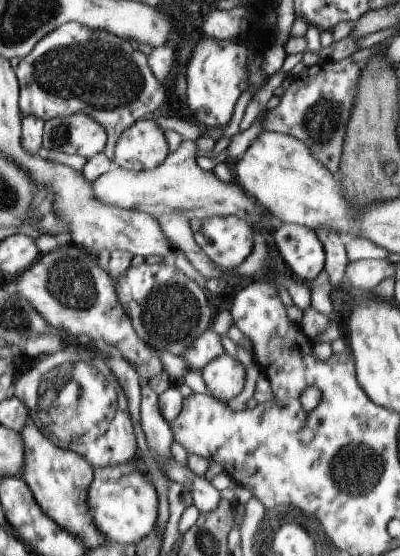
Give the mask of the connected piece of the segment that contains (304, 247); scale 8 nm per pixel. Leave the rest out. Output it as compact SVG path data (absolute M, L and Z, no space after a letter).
M284 223L275 230L274 242L294 277L313 281L325 268L324 247L315 230Z

